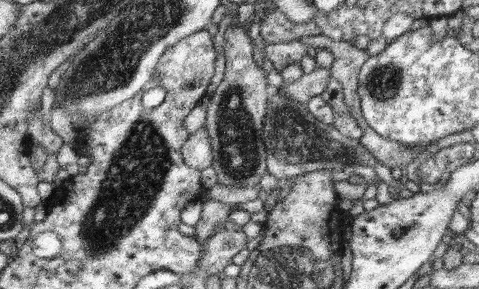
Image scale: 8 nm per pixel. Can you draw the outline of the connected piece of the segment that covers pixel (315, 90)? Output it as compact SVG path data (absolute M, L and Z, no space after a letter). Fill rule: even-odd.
M316 67L309 75L302 75L295 83L286 85L285 91L288 98L307 105L312 97L320 96L331 79L331 70Z

